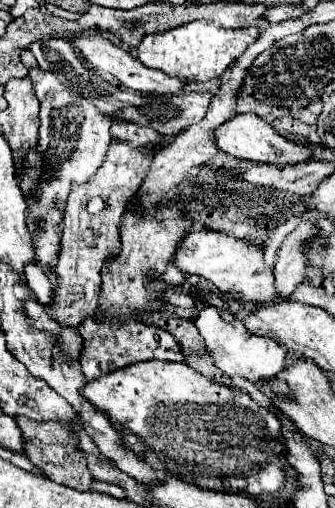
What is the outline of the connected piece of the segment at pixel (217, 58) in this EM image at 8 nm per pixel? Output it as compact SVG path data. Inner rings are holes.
M192 21L182 27L162 31L162 33L146 33L136 47L138 59L152 69L160 69L166 75L178 79L196 79L210 81L220 77L230 63L234 63L244 49L262 35L258 27L252 29L226 29L214 21Z

